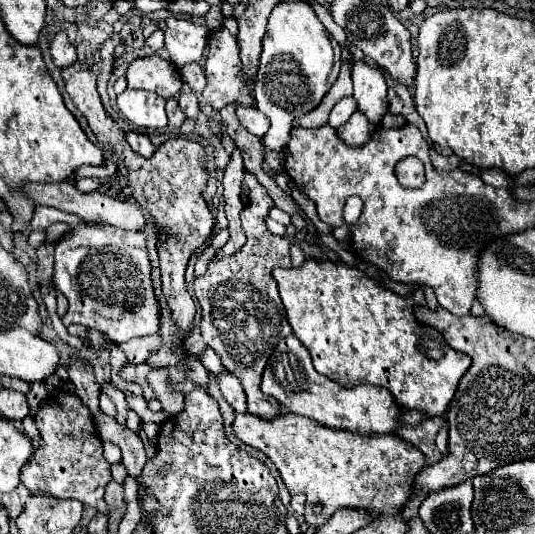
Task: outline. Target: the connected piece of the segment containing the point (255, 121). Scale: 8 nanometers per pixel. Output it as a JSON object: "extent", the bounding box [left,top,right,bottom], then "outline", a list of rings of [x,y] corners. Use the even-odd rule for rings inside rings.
{"extent":[236,106,270,138],"outline":[[[238,106],[236,114],[238,114],[240,124],[242,124],[250,134],[254,134],[254,136],[258,136],[258,138],[262,138],[262,136],[268,132],[268,128],[270,128],[270,120],[268,120],[266,114],[262,114],[256,106]]]}

